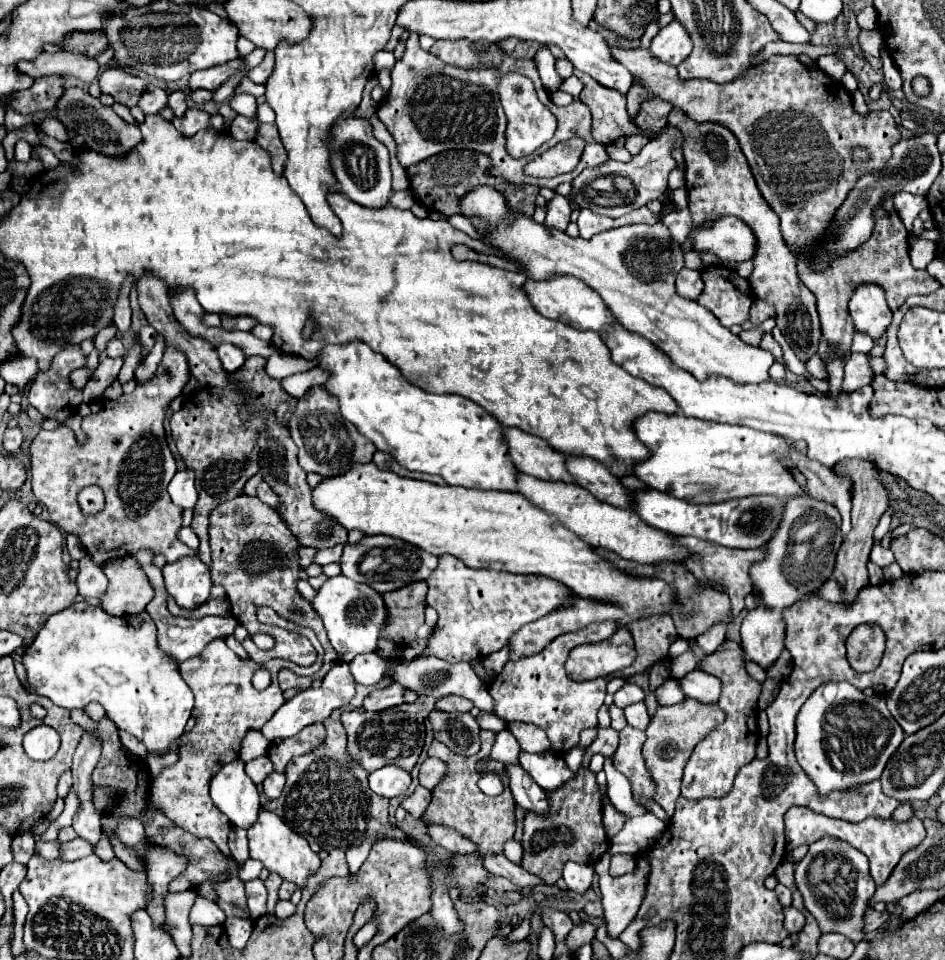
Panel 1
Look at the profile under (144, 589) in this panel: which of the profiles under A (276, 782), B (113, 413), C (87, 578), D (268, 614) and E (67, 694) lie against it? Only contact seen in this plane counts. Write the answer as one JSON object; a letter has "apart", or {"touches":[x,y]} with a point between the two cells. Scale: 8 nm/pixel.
{"A":"apart","B":{"touches":[116,558]},"C":{"touches":[107,585]},"D":"apart","E":{"touches":[117,615]}}

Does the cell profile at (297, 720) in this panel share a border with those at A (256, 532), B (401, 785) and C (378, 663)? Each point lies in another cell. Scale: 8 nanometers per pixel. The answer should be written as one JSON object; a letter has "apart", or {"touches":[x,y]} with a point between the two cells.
{"A":{"touches":[330,668]},"B":"apart","C":{"touches":[350,673]}}

